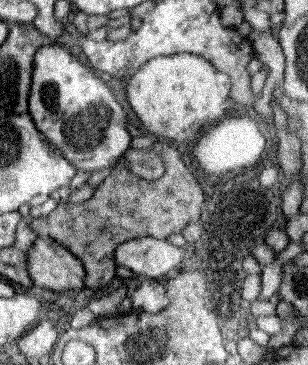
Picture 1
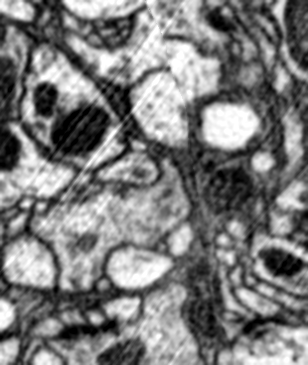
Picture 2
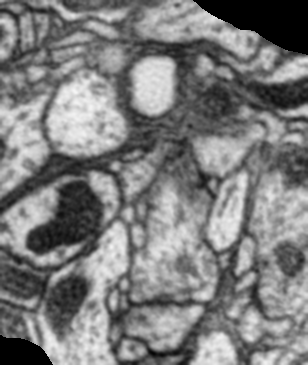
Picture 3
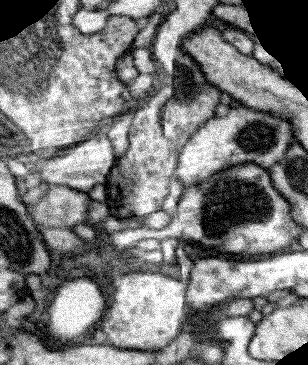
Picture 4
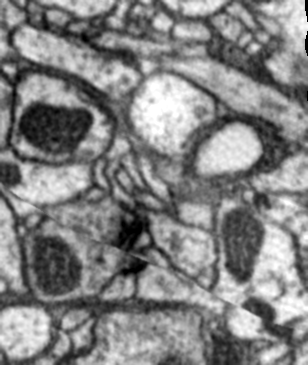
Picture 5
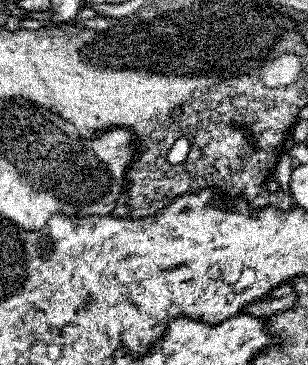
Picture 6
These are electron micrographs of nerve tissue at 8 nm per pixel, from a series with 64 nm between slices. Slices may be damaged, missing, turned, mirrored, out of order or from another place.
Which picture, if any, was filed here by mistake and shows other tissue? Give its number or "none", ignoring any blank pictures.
6

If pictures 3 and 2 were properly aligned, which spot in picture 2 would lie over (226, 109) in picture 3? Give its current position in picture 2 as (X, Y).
(226, 200)

